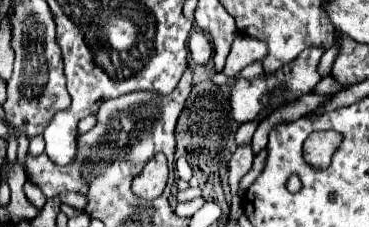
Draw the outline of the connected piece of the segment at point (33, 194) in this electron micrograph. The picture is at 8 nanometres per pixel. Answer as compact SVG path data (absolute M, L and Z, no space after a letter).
M29 181L25 183L25 195L27 195L27 199L29 199L37 209L41 209L41 207L45 205L45 201L47 201L47 199L45 199L45 195L41 193L41 189L39 189L39 187L35 187L35 185L33 185L33 183L29 183Z

